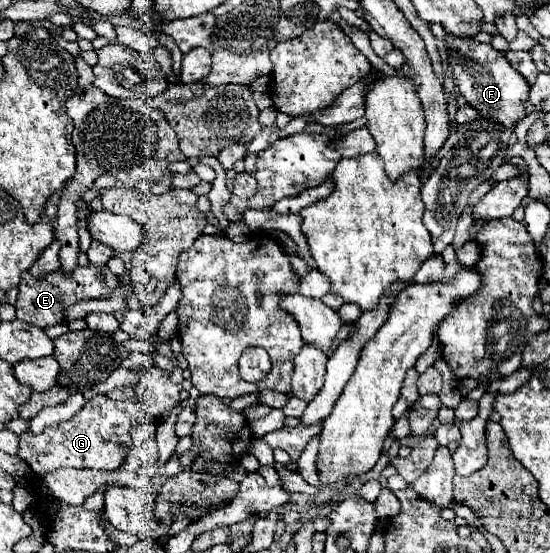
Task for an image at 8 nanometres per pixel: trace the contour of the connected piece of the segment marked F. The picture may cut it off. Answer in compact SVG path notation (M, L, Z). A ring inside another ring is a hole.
M447 38L451 48L457 48L457 52L449 52L449 64L453 66L453 76L459 86L459 94L467 100L469 106L473 106L483 118L491 122L499 122L503 128L515 128L527 114L527 100L529 100L529 82L509 64L509 60L503 56L503 52L497 52L491 48L491 44L479 44L471 38Z

